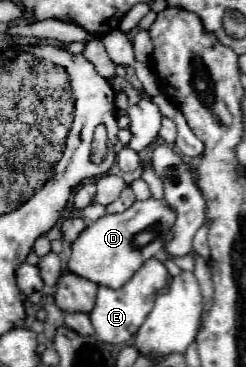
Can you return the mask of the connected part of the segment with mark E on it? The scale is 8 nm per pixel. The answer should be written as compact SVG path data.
M148 259L134 275L132 279L120 287L118 291L108 289L108 287L98 287L98 297L96 297L96 307L90 313L92 325L96 329L96 337L104 343L126 343L132 339L132 335L138 331L142 321L152 309L152 299L154 293L162 291L166 283L170 281L168 269L160 259Z

